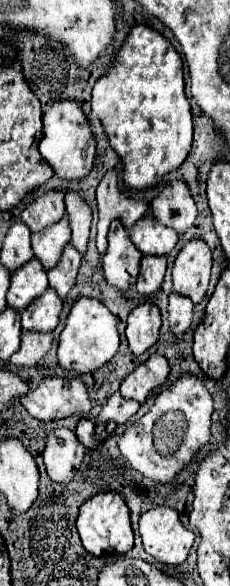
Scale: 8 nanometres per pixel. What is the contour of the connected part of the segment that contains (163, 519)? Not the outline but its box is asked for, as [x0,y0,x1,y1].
[140,507,194,567]

